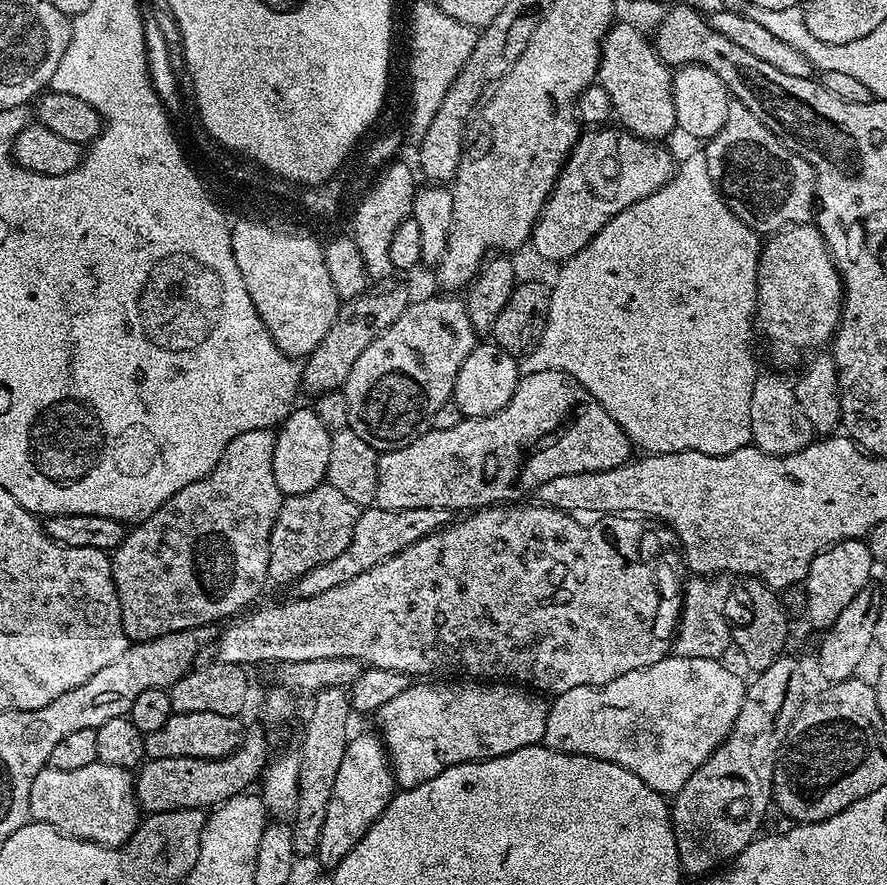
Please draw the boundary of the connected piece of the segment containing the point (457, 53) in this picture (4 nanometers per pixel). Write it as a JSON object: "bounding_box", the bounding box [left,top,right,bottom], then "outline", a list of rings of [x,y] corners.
{"bounding_box":[406,2,477,142],"outline":[[[430,2],[416,4],[412,8],[412,117],[406,125],[406,136],[409,141],[418,142],[430,130],[430,122],[434,122],[434,114],[438,114],[438,106],[442,106],[442,98],[450,90],[454,78],[466,66],[466,58],[470,58],[470,50],[474,50],[477,29],[468,24],[450,18],[450,14],[442,14],[438,6]]]}

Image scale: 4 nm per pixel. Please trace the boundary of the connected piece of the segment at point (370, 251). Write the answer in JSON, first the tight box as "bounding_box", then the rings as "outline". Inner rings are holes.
{"bounding_box":[350,162,418,282],"outline":[[[389,162],[375,173],[376,181],[365,190],[364,197],[357,202],[356,209],[352,212],[350,235],[358,246],[358,254],[362,256],[366,274],[372,282],[384,282],[389,279],[388,275],[393,275],[390,238],[394,236],[394,230],[411,217],[414,198],[418,191],[418,176],[413,165],[411,168],[408,164],[396,163]]]}

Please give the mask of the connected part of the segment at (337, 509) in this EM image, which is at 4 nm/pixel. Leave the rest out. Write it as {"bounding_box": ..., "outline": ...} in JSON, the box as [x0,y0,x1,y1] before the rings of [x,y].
{"bounding_box":[269,482,361,586],"outline":[[[327,482],[314,490],[306,490],[306,494],[284,496],[270,534],[269,581],[273,585],[291,586],[302,574],[314,570],[314,566],[322,566],[322,562],[330,562],[330,558],[342,554],[342,550],[350,546],[361,511],[361,505],[350,502],[350,498],[345,498]]]}

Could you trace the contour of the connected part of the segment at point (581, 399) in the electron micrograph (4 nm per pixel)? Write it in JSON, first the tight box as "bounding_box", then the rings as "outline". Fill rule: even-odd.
{"bounding_box":[375,370,633,510],"outline":[[[558,370],[530,372],[521,375],[510,402],[506,402],[502,410],[489,416],[465,418],[450,430],[429,430],[398,450],[379,453],[375,507],[386,510],[475,510],[500,506],[527,497],[524,496],[527,492],[528,495],[535,493],[536,488],[542,486],[542,482],[550,482],[550,478],[614,470],[629,463],[633,456],[632,439],[573,376]]]}

